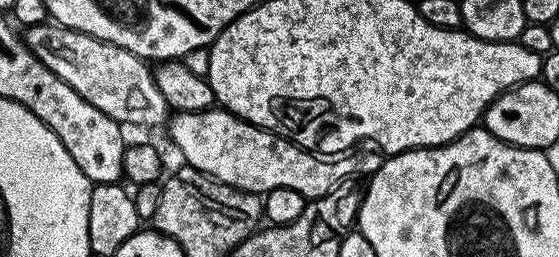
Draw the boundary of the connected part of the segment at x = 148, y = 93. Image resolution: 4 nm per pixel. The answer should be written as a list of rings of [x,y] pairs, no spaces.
[[[48,21],[27,28],[22,38],[42,65],[50,69],[50,73],[62,77],[70,89],[86,97],[94,109],[102,109],[106,117],[121,125],[133,123],[136,127],[163,128],[167,124],[170,108],[166,97],[162,97],[162,92],[158,90],[153,68],[134,53]]]

